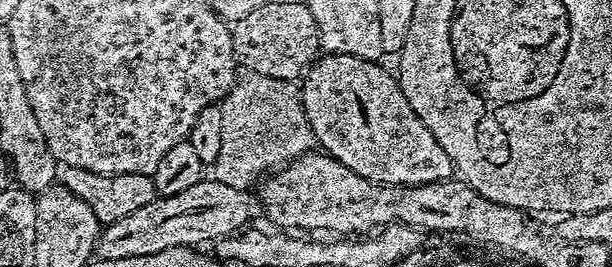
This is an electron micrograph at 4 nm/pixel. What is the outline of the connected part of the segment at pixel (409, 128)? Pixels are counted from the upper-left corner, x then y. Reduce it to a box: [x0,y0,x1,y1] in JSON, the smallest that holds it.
[299,53,455,187]

